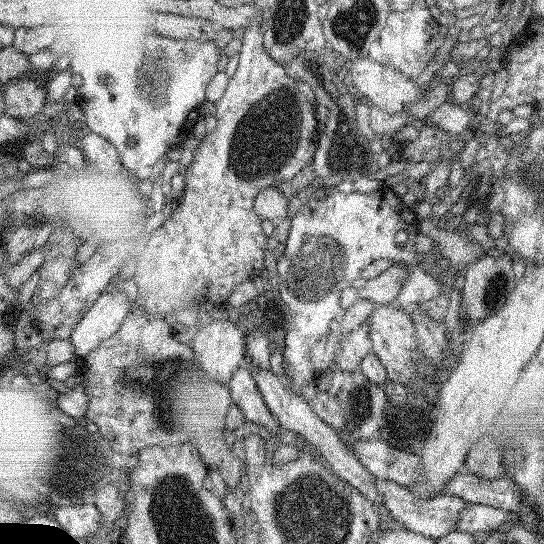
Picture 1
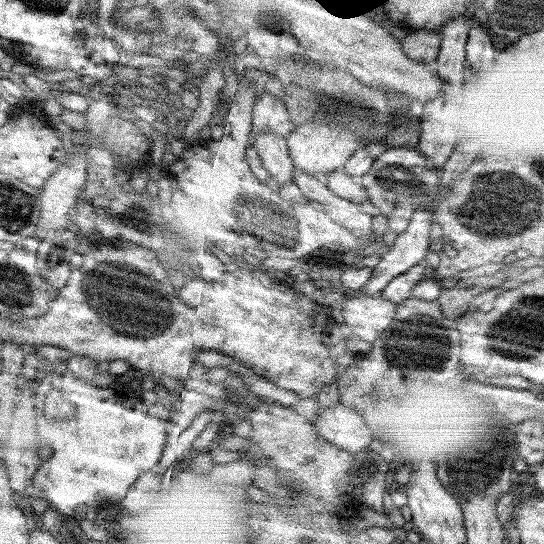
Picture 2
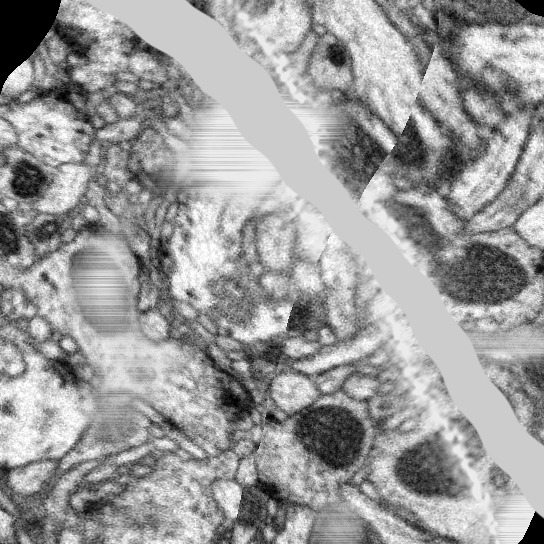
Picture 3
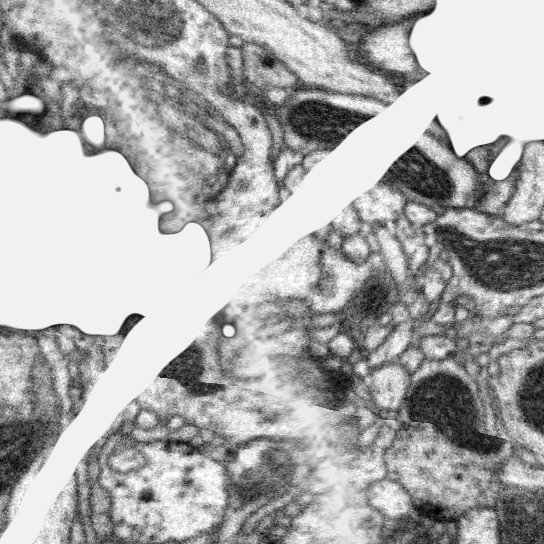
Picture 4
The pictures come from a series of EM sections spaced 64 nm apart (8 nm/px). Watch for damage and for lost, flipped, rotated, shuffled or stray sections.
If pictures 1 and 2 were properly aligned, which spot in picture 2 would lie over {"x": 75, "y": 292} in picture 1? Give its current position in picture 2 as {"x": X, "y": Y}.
{"x": 311, "y": 458}

